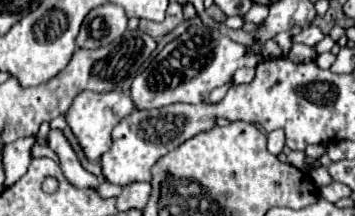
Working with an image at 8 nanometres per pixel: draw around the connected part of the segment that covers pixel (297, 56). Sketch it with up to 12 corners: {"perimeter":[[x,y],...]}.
{"perimeter":[[296,43],[286,59],[294,63],[314,61],[318,57],[314,47]]}

